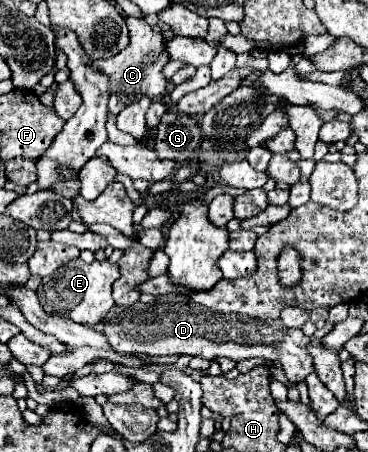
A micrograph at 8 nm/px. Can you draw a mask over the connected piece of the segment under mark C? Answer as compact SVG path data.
M127 17L127 29L129 29L129 45L109 59L93 61L93 65L99 71L105 71L111 77L111 97L109 97L109 113L117 115L125 105L133 103L141 97L157 97L165 91L167 79L163 75L163 67L171 61L165 53L165 37L161 33L151 31L151 27L145 23L145 19L139 17Z

